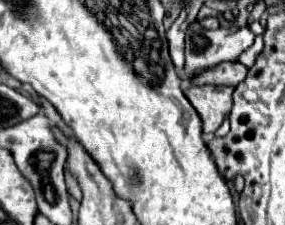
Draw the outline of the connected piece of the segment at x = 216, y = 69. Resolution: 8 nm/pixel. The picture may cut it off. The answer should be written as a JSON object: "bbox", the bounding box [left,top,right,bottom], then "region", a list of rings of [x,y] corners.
{"bbox":[191,62,247,88],"region":[[[221,62],[213,66],[213,70],[205,70],[205,74],[197,74],[191,78],[191,84],[211,84],[211,86],[231,86],[235,88],[247,76],[247,68],[241,62]]]}

